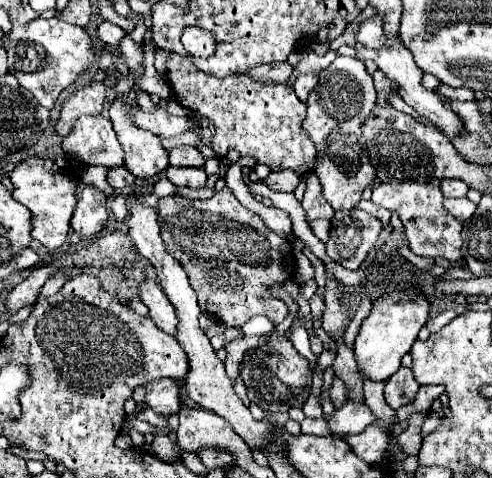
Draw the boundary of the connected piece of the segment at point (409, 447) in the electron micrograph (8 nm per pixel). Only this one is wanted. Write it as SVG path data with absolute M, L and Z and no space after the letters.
M412 413L412 415L408 417L408 427L406 427L406 431L396 437L396 441L398 441L400 449L404 451L404 455L418 455L420 445L422 445L420 429L422 429L424 419L426 419L424 413Z

